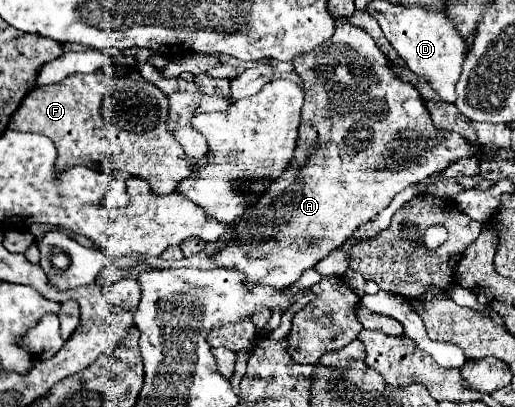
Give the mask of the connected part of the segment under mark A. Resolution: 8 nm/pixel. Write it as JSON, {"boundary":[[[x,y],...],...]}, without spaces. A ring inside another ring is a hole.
{"boundary":[[[337,17],[335,25],[335,35],[325,45],[319,45],[309,57],[293,61],[295,71],[303,79],[305,103],[291,165],[269,185],[257,203],[245,209],[231,239],[225,241],[223,249],[213,257],[221,267],[233,267],[245,273],[249,283],[273,285],[279,289],[291,287],[299,281],[303,271],[341,247],[361,221],[373,219],[391,197],[433,173],[441,173],[445,165],[475,155],[473,147],[461,135],[441,131],[433,125],[419,91],[391,71],[389,59],[369,33],[349,25],[343,17]],[[315,235],[323,239],[317,241],[319,245],[309,245],[309,237]]]}

